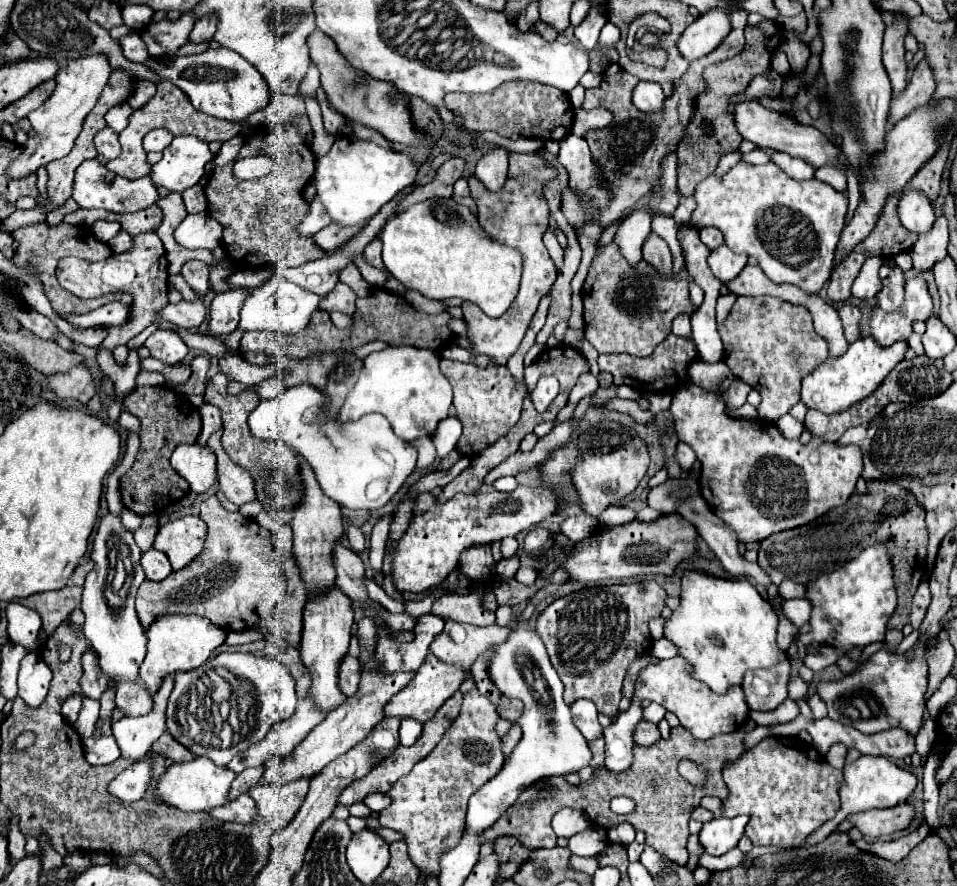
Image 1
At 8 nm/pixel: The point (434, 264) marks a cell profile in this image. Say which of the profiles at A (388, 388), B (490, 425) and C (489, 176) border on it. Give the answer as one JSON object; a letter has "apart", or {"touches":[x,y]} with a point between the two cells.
{"A":"apart","B":"apart","C":"apart"}

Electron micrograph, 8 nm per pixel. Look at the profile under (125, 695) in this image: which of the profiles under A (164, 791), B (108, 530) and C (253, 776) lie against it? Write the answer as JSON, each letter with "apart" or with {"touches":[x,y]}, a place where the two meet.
{"A":"apart","B":{"touches":[128,681]},"C":"apart"}

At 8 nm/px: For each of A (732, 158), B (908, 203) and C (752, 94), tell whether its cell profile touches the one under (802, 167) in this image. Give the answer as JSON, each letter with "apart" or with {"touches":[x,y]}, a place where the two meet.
{"A":"apart","B":"apart","C":"apart"}

